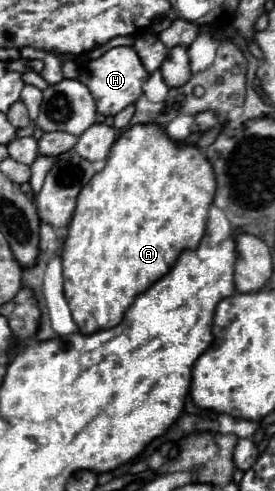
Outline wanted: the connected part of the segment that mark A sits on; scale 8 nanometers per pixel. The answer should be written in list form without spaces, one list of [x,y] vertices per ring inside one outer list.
[[[135,124],[135,126],[129,126],[127,130],[123,130],[123,134],[115,140],[115,144],[109,150],[109,158],[107,158],[105,168],[101,172],[97,172],[89,180],[89,184],[85,184],[83,190],[79,192],[79,196],[77,196],[77,208],[75,208],[75,214],[73,214],[71,224],[69,224],[69,232],[67,232],[63,250],[61,250],[63,278],[65,278],[65,298],[67,298],[67,304],[71,308],[73,320],[77,322],[81,334],[93,334],[97,330],[105,330],[109,326],[111,328],[117,326],[123,320],[125,310],[135,302],[135,298],[139,294],[143,294],[149,286],[153,286],[161,276],[165,276],[171,270],[171,266],[177,262],[177,258],[179,258],[181,252],[195,250],[199,246],[201,238],[205,236],[207,210],[209,210],[209,206],[213,202],[213,196],[215,196],[215,174],[213,174],[213,166],[211,166],[211,162],[207,160],[207,156],[197,146],[189,146],[185,142],[171,140],[167,136],[165,128],[159,126],[159,124]]]

